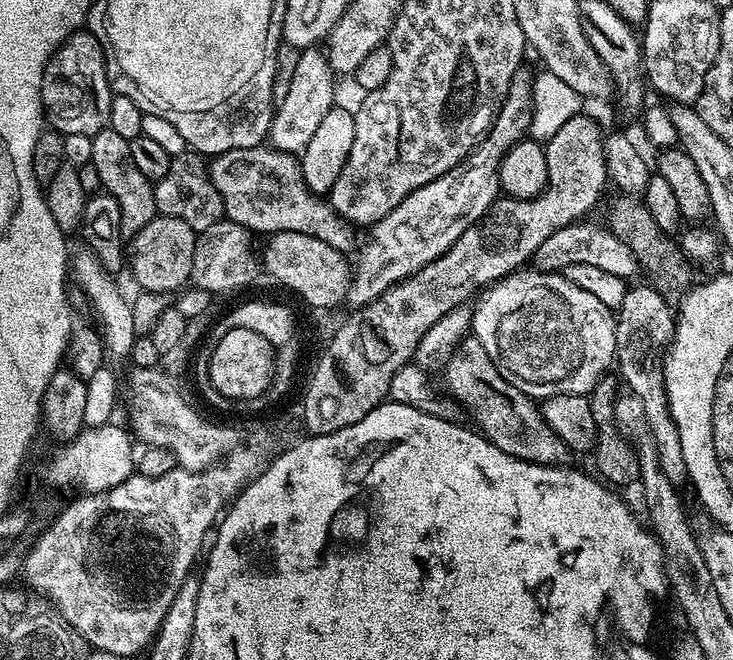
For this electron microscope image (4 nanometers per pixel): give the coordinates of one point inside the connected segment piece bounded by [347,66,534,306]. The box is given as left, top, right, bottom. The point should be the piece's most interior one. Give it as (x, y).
(429, 220)

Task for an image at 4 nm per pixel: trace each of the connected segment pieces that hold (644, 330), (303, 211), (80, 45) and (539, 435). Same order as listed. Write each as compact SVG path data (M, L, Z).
M647 282L629 287L626 298L622 298L622 306L615 313L616 317L616 359L615 367L620 367L618 376L621 381L628 383L627 391L642 402L645 410L649 432L653 436L657 448L658 462L670 483L682 485L688 480L686 458L682 458L682 438L678 438L678 426L670 412L668 395L664 385L664 359L672 340L676 337L677 317L674 308L665 300L658 290Z
M271 146L226 150L225 153L217 155L211 161L210 175L224 203L225 217L249 228L254 234L259 234L259 232L264 232L263 234L273 232L310 234L314 238L322 238L322 242L334 246L339 252L345 254L351 253L351 248L356 244L357 229L351 221L332 209L332 205L327 199L321 198L317 193L309 190L300 169L300 161L291 152L279 152Z
M89 30L75 32L50 58L44 71L40 93L44 103L47 123L55 131L69 136L86 134L95 136L108 127L110 102L114 89L108 85L108 68L104 48L95 34Z
M475 334L464 337L450 362L444 365L442 375L448 379L449 390L474 410L476 420L480 423L479 431L491 444L498 446L498 450L531 464L564 466L569 463L570 450L566 442L562 442L562 438L558 438L558 434L546 426L540 404L518 390L518 386L510 386L510 382L498 374L498 366L490 362L490 354L486 354Z

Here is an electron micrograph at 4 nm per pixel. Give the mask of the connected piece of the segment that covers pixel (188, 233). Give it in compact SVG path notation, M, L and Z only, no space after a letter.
M157 214L153 220L146 222L146 226L142 226L142 230L138 230L138 234L131 237L130 240L130 272L132 268L132 276L136 279L136 288L145 292L167 294L174 294L183 289L191 278L197 235L198 233L194 229L186 226L186 222L182 222L182 218L170 218Z

